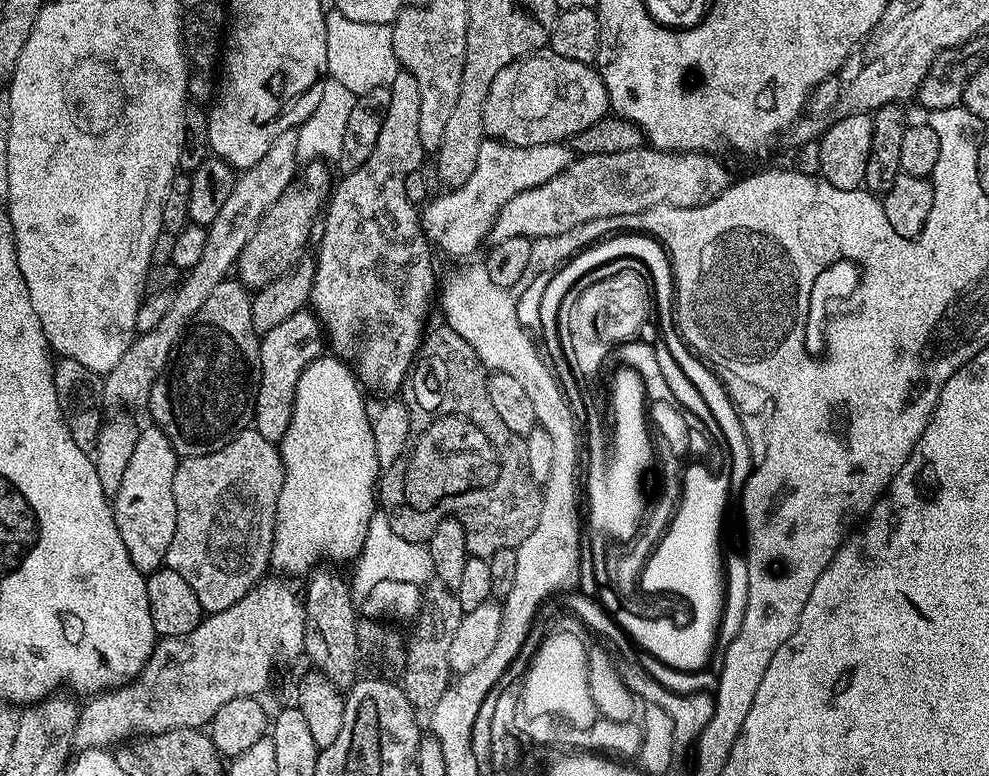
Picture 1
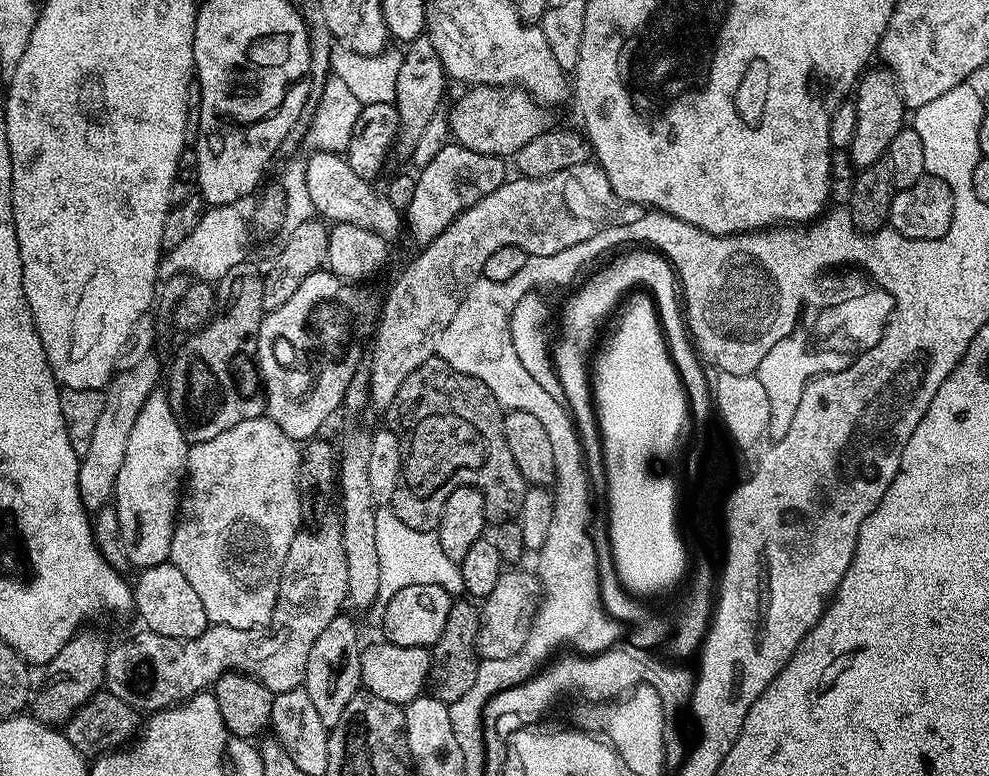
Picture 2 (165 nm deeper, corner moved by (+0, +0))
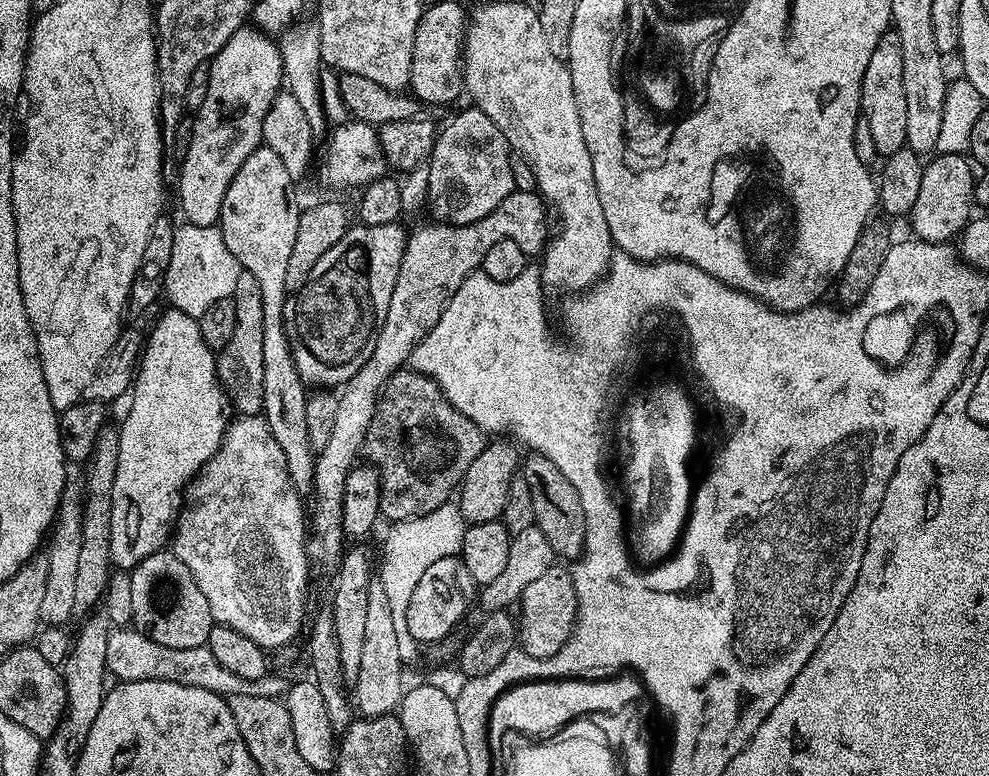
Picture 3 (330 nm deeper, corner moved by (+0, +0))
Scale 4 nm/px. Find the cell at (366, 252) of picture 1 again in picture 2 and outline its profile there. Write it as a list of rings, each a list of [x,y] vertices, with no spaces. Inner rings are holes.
[[[421,34],[416,40],[406,44],[404,57],[397,63],[396,113],[400,119],[400,131],[394,141],[395,147],[400,147],[404,158],[411,157],[418,142],[419,135],[425,129],[430,118],[441,109],[440,102],[444,98],[444,80],[446,73],[438,58],[438,50],[434,50],[434,42],[426,34]]]

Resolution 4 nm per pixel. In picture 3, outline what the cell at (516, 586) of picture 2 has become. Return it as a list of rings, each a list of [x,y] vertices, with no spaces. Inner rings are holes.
[[[553,566],[541,574],[521,594],[518,601],[518,644],[526,654],[534,658],[550,658],[566,646],[576,625],[576,595],[572,573],[567,567]]]

